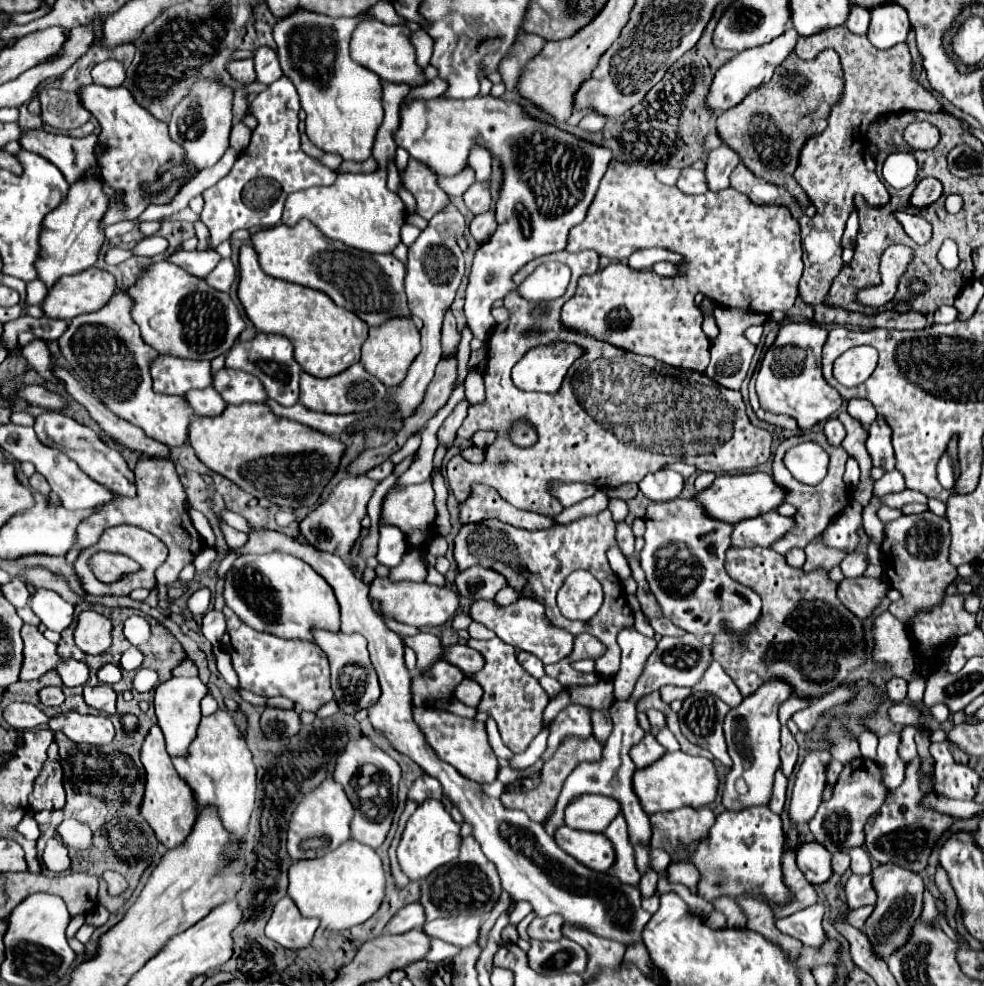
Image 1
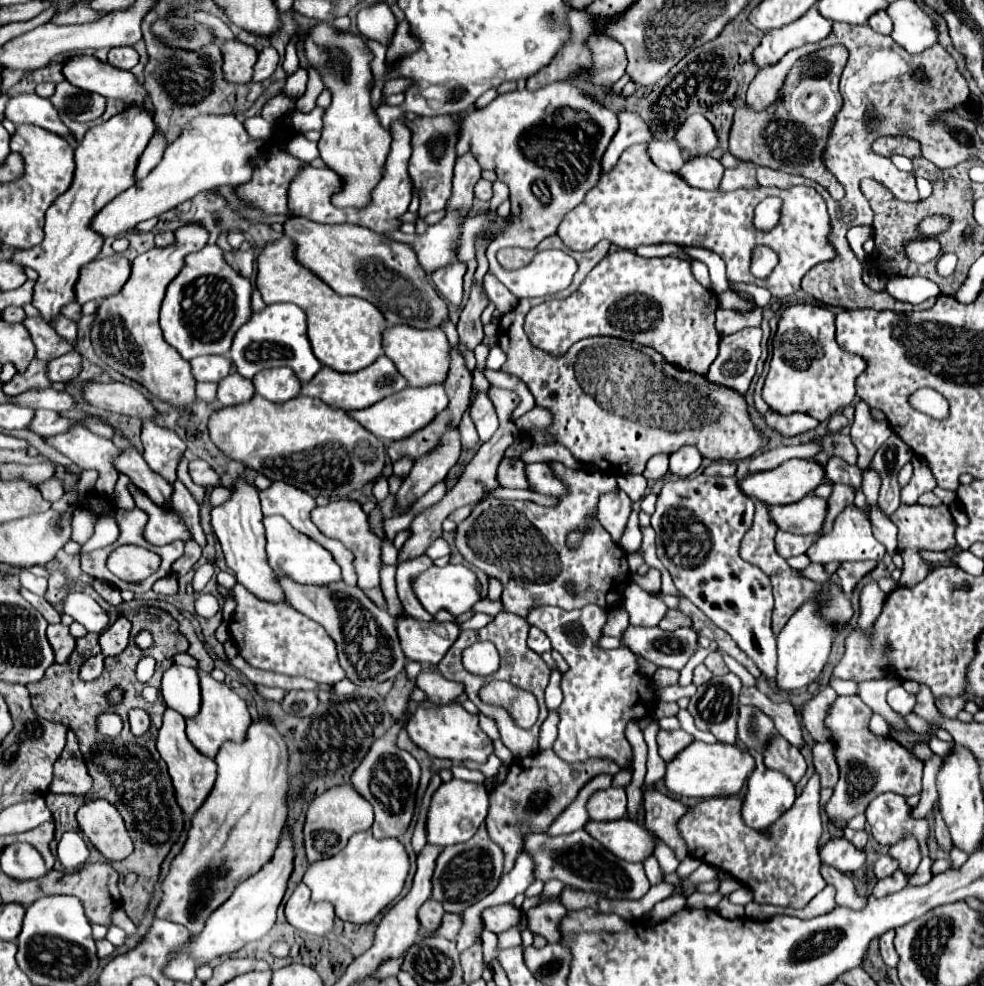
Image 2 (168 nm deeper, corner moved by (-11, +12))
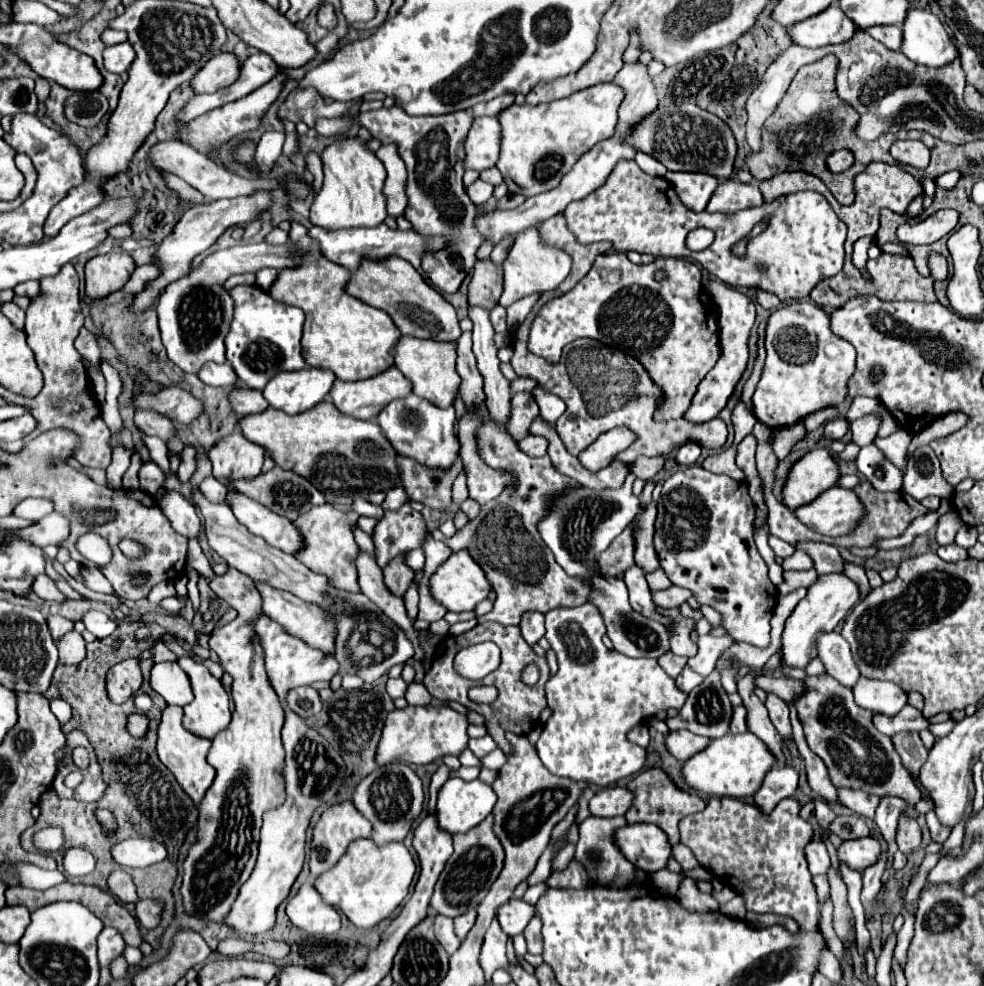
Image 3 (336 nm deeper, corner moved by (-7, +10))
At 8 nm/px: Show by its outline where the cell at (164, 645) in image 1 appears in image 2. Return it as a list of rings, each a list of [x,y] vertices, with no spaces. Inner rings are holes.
[[[142,607],[136,611],[128,611],[126,617],[132,621],[132,631],[130,631],[130,643],[128,647],[116,655],[116,657],[106,657],[106,667],[104,673],[94,679],[94,681],[82,681],[78,677],[78,669],[80,663],[86,657],[98,655],[100,647],[98,647],[98,633],[86,633],[84,637],[76,639],[76,649],[70,655],[70,659],[64,665],[52,665],[44,679],[38,683],[28,683],[28,691],[34,703],[34,711],[38,711],[38,715],[42,715],[48,721],[58,721],[64,723],[68,729],[74,731],[78,743],[80,743],[80,753],[84,757],[86,769],[92,775],[94,787],[90,793],[80,795],[80,797],[62,797],[62,795],[46,795],[46,803],[52,811],[54,823],[56,823],[56,841],[60,839],[60,835],[64,831],[78,831],[78,823],[76,823],[76,811],[82,803],[90,801],[90,799],[106,799],[108,803],[112,803],[118,813],[122,815],[126,829],[134,841],[134,851],[120,863],[116,863],[116,871],[120,873],[120,893],[122,893],[122,907],[126,911],[126,915],[138,923],[142,919],[142,913],[146,909],[146,903],[152,895],[154,883],[160,875],[160,863],[164,861],[164,857],[168,855],[170,847],[174,845],[174,841],[178,839],[182,827],[184,827],[184,817],[180,807],[174,801],[174,789],[170,783],[170,775],[166,771],[166,763],[162,761],[160,753],[156,751],[156,733],[158,727],[162,725],[162,713],[166,711],[166,703],[162,699],[158,699],[156,703],[148,703],[142,697],[142,683],[136,681],[136,663],[146,655],[152,655],[156,659],[156,673],[150,681],[150,685],[160,685],[162,673],[174,665],[174,655],[176,653],[186,653],[188,651],[188,639],[180,633],[176,619],[160,609],[152,609],[152,607]],[[152,615],[160,615],[160,621],[152,621]],[[140,631],[150,631],[154,637],[154,645],[146,651],[142,651],[134,639]],[[112,689],[122,689],[124,697],[118,705],[112,705],[108,699],[108,691]],[[108,705],[112,707],[112,711],[116,711],[118,715],[124,717],[124,731],[120,737],[116,739],[106,739],[96,731],[96,717],[104,711],[108,711]],[[130,709],[144,709],[150,713],[150,729],[142,735],[142,737],[134,737],[128,729],[128,711]],[[160,803],[160,805],[158,805]],[[158,829],[158,831],[156,831]],[[162,829],[162,831],[160,831]],[[174,831],[174,833],[172,833]],[[166,835],[166,837],[164,837]],[[170,835],[170,837],[168,837]],[[158,865],[158,867],[156,867]],[[134,871],[138,875],[138,881],[134,883],[134,887],[122,887],[122,879],[126,873]]]

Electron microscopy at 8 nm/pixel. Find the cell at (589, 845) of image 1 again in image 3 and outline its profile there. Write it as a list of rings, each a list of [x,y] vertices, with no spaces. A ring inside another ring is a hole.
[[[652,823],[622,827],[616,833],[616,843],[626,859],[646,873],[664,869],[672,857],[672,845],[666,839],[666,833]]]

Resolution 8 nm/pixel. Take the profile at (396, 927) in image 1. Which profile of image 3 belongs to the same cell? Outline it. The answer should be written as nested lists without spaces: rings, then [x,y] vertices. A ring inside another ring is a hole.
[[[436,915],[436,927],[434,927],[434,931],[436,931],[436,937],[438,937],[438,941],[444,945],[444,949],[446,949],[448,955],[452,955],[454,951],[458,951],[462,939],[456,937],[456,933],[454,933],[454,923],[452,923],[450,917]]]

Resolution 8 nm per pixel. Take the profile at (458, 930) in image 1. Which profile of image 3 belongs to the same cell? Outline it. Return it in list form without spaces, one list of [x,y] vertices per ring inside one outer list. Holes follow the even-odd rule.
[[[510,899],[508,903],[504,903],[500,907],[500,915],[498,915],[498,921],[500,921],[500,927],[506,935],[514,937],[518,933],[524,931],[524,927],[528,925],[528,921],[536,915],[536,909],[534,905],[528,905],[526,901],[522,899]]]

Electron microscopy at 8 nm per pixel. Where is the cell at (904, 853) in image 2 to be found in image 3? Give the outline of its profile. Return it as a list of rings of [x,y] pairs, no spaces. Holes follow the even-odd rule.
[[[906,811],[898,817],[898,827],[896,827],[896,841],[898,841],[898,847],[902,853],[912,853],[920,847],[920,841],[922,841],[922,831],[920,831],[920,825],[916,819],[908,817]]]

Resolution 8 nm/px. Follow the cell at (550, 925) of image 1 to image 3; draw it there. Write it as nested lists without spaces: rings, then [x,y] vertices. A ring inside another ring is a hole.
[[[534,915],[532,921],[528,923],[528,927],[524,929],[524,937],[526,937],[526,943],[528,943],[528,953],[532,953],[532,955],[540,955],[542,953],[540,929],[542,929],[542,921],[538,919],[538,915]]]

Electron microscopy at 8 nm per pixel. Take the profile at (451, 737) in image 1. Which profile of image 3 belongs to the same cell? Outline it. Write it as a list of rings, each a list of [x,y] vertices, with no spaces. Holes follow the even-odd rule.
[[[406,705],[404,709],[394,709],[388,713],[384,721],[382,737],[376,749],[376,765],[382,767],[392,761],[424,765],[442,759],[444,755],[458,755],[468,745],[466,727],[468,727],[466,715],[446,705],[420,705],[420,707]]]

